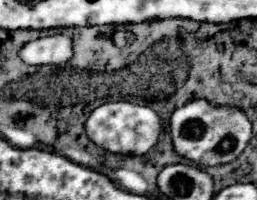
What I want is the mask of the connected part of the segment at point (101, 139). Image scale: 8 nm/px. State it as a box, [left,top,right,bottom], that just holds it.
[86,101,160,155]

